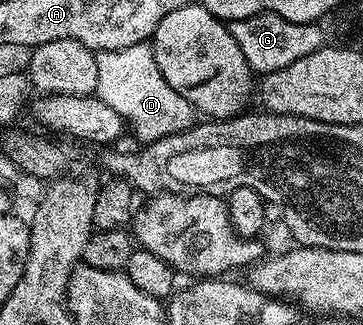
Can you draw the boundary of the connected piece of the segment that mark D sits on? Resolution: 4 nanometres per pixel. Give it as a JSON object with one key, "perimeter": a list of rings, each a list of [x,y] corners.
{"perimeter":[[[143,41],[137,46],[119,51],[103,51],[95,55],[97,62],[97,86],[99,100],[111,106],[131,128],[140,143],[151,143],[161,137],[183,132],[195,122],[195,111],[187,99],[182,98],[166,82],[157,66],[156,56],[150,43]]]}

